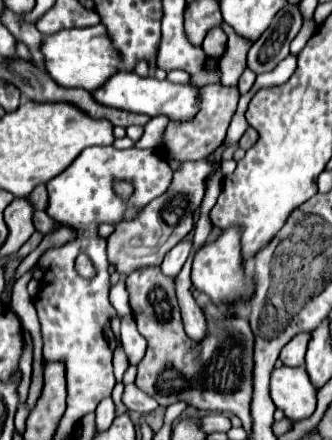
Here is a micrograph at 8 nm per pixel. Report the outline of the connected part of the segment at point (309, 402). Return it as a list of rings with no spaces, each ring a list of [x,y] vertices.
[[[304,366],[274,368],[270,376],[270,398],[290,420],[308,418],[316,408],[316,388]]]

